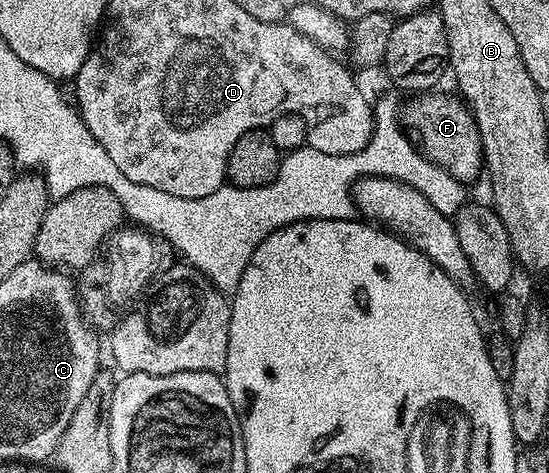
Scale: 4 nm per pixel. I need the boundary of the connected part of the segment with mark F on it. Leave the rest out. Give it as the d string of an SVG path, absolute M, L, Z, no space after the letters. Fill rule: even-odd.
M421 92L409 102L409 107L404 107L401 114L401 128L405 135L413 141L414 146L421 151L425 157L430 158L436 166L442 166L455 180L462 184L470 184L483 174L483 155L481 152L481 137L477 131L477 125L473 119L473 112L465 105L460 97L452 98L449 94L437 94L438 92Z

